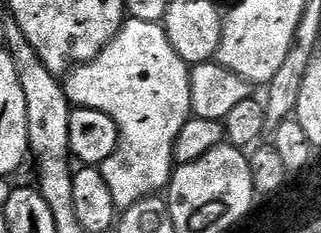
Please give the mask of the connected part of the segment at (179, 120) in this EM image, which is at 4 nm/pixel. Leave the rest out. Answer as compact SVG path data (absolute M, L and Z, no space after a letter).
M129 16L118 35L110 39L108 46L92 61L75 66L72 72L63 78L62 84L73 107L97 109L110 115L110 119L118 123L118 147L114 155L106 159L106 163L98 166L106 179L106 187L110 187L110 195L114 195L117 210L129 209L142 198L159 194L172 180L175 143L183 125L192 117L190 67L180 58L178 51L174 51L163 24Z

